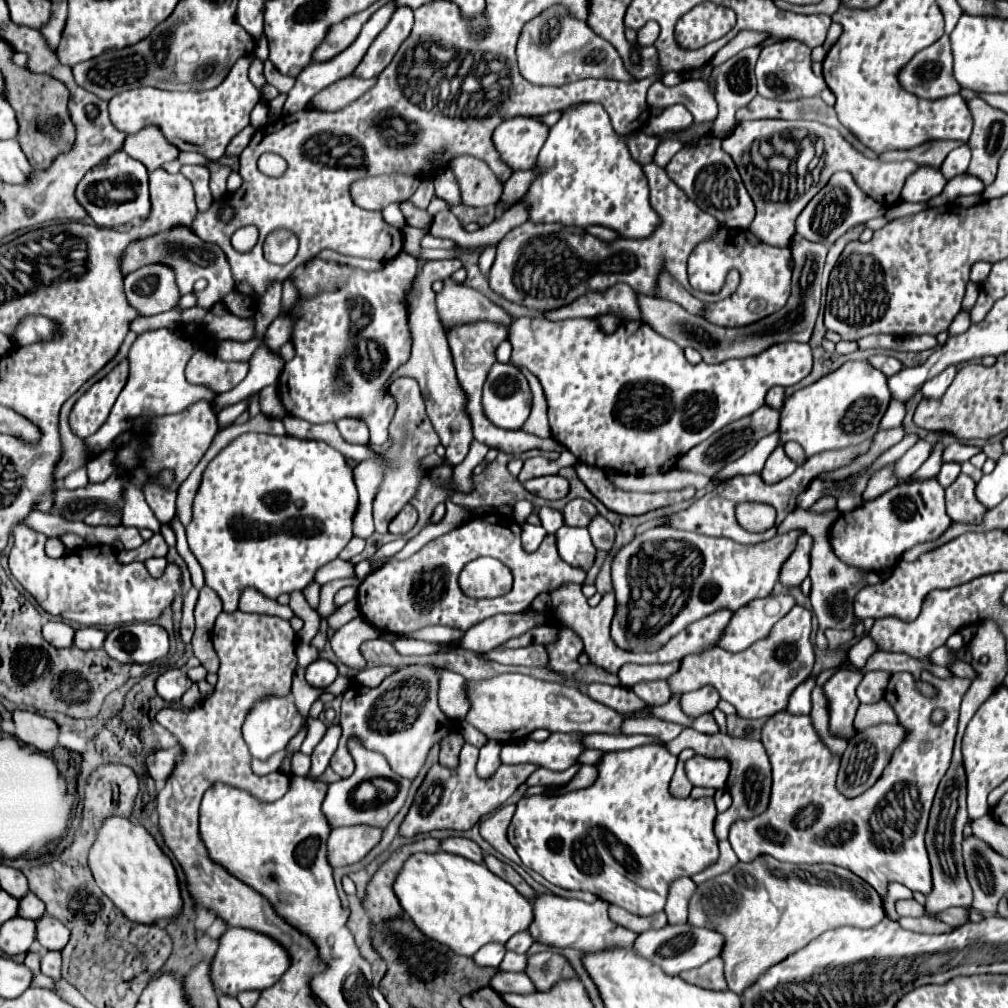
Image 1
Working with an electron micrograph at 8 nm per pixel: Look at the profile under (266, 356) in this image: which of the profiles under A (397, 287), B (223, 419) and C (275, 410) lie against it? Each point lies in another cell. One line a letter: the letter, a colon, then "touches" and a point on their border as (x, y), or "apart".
A: touches (280, 373)
B: touches (230, 405)
C: touches (267, 386)

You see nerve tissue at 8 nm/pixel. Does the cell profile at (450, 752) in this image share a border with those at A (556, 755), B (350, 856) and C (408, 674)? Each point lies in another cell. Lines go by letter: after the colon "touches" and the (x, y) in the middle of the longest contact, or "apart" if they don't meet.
A: apart
B: apart
C: touches (445, 735)

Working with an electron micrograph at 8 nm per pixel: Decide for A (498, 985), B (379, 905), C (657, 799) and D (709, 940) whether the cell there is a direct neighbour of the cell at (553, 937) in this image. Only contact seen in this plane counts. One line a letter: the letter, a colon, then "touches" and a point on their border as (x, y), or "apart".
A: apart
B: apart
C: touches (604, 901)
D: touches (634, 940)

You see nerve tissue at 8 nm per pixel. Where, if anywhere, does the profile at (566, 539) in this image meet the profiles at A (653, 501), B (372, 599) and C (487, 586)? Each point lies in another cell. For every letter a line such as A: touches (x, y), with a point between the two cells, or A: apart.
A: apart
B: touches (562, 558)
C: apart

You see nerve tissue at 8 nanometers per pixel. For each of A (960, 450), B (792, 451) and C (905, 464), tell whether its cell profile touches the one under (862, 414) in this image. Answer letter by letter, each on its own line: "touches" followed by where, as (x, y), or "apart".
A: apart
B: touches (790, 457)
C: apart

